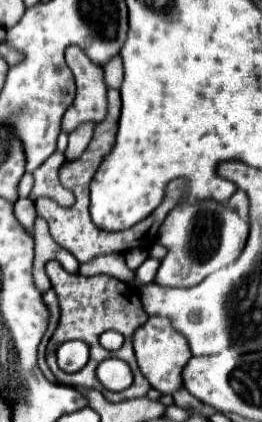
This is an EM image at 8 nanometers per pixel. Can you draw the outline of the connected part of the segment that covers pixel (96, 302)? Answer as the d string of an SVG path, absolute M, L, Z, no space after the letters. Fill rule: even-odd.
M50 260L46 264L46 274L52 282L52 288L56 290L58 294L58 300L60 300L60 322L54 331L50 341L47 345L47 357L46 362L54 372L54 376L58 378L60 384L68 384L68 386L84 386L84 388L96 388L101 391L105 398L110 402L120 402L131 398L140 398L140 396L146 396L146 392L150 390L148 386L148 380L140 374L138 370L138 364L136 364L136 358L134 358L134 350L132 350L132 330L136 330L136 326L142 326L148 318L148 314L142 310L142 302L140 302L140 294L128 286L126 282L122 280L116 280L112 276L92 276L92 278L86 278L82 274L68 274L56 260ZM106 330L116 330L120 332L126 340L122 344L120 350L116 352L110 352L110 350L104 350L100 344L98 344L98 338L102 332ZM66 340L84 340L88 342L90 346L90 360L88 364L80 370L80 372L74 372L74 374L66 374L58 368L56 364L56 350L62 342ZM110 356L116 356L116 358L122 358L124 362L128 362L128 366L132 368L134 372L134 384L122 392L111 392L102 388L102 384L98 382L96 378L96 366L104 360L104 358L110 358Z

